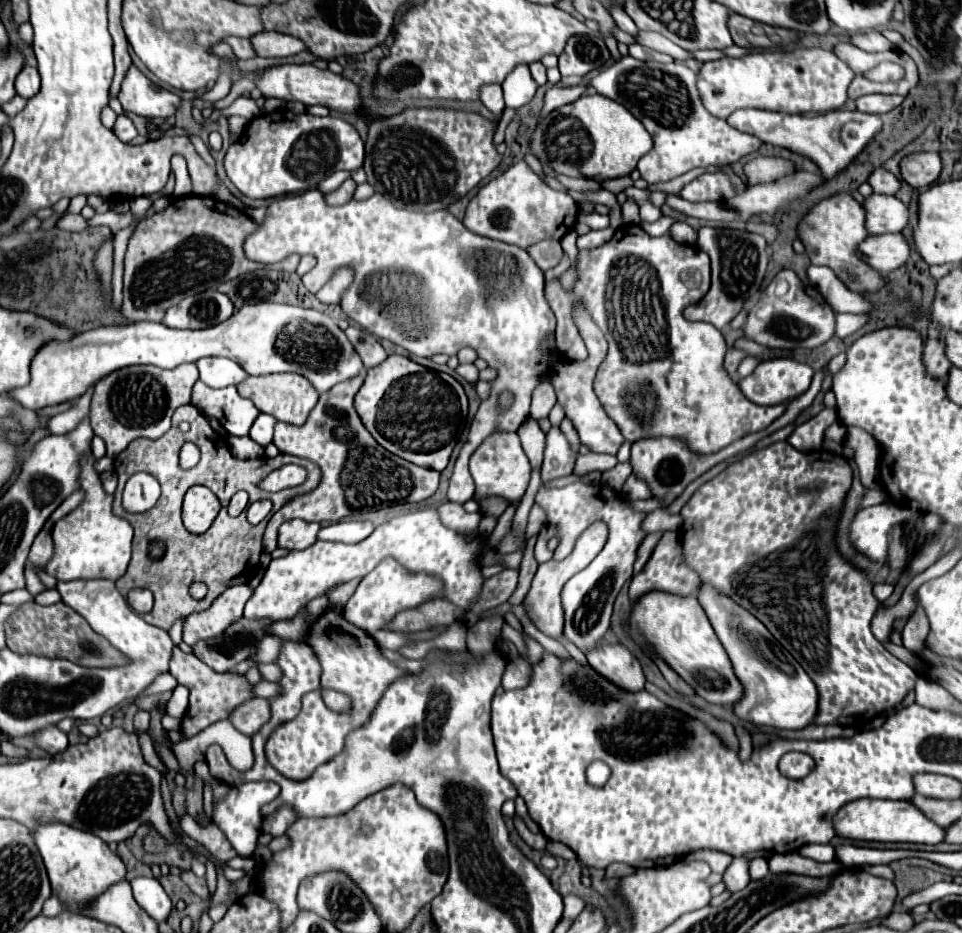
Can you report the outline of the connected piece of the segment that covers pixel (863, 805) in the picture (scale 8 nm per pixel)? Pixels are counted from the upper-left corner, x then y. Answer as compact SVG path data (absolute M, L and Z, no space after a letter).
M863 798L849 802L835 814L833 830L837 836L863 842L913 842L913 844L939 844L945 830L923 816L907 800L883 800Z

